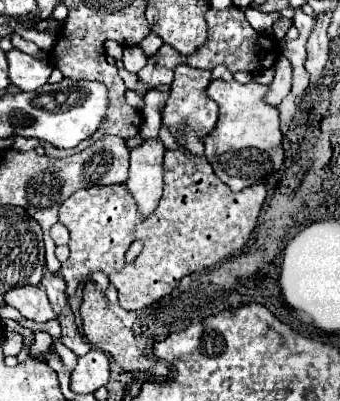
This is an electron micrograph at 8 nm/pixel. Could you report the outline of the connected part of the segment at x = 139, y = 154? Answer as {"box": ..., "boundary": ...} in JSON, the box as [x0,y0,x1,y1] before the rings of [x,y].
{"box":[127,138,165,216],"boundary":[[[161,138],[143,140],[141,146],[131,150],[131,168],[127,178],[127,188],[139,206],[139,212],[147,216],[157,208],[163,194],[163,154],[165,144]]]}

